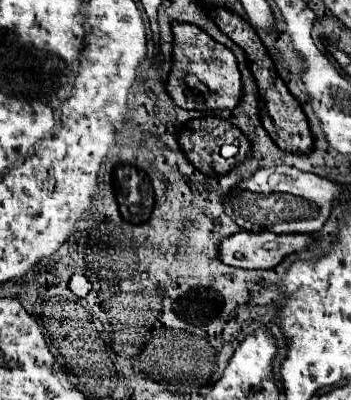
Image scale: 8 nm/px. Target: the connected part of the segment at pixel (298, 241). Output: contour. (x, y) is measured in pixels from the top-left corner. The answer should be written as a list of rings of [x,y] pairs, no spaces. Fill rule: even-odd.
[[[241,231],[241,233],[225,237],[219,243],[219,261],[231,267],[241,267],[241,269],[273,269],[285,255],[297,253],[305,245],[307,245],[307,235],[275,235],[269,231],[261,231],[261,233]],[[267,243],[277,243],[277,247],[267,249]]]

